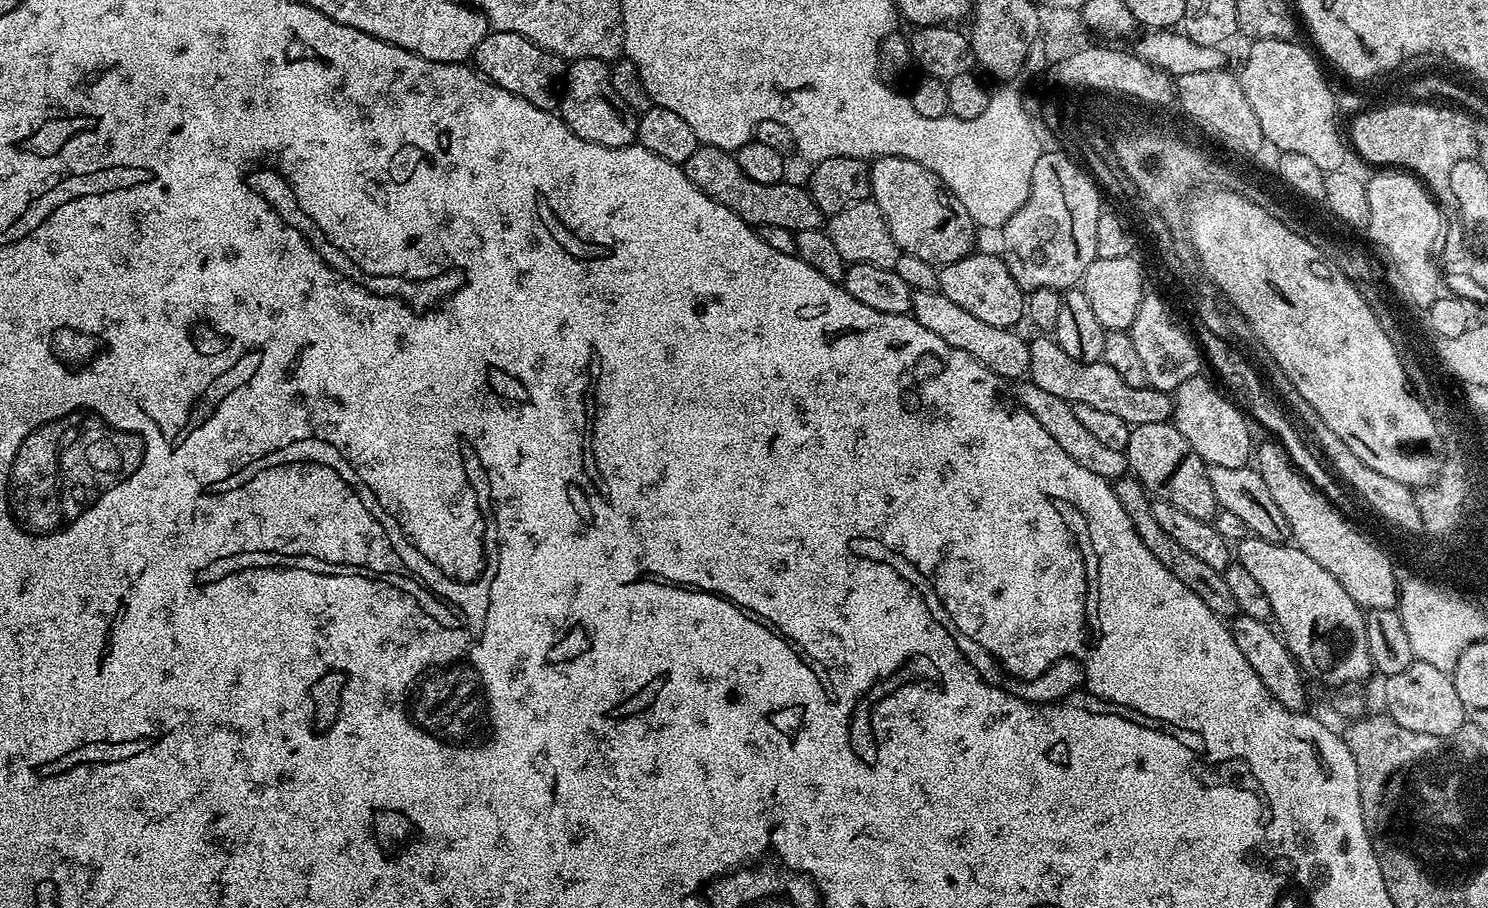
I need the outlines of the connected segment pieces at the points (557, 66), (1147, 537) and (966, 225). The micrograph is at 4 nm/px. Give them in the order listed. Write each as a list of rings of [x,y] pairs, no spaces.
[[[495,30],[489,31],[482,42],[478,42],[474,67],[485,80],[502,86],[502,90],[510,90],[510,94],[518,94],[518,98],[526,98],[526,102],[549,110],[557,107],[562,81],[566,75],[565,57],[555,56],[545,48],[539,48],[524,36]]]
[[[1135,475],[1121,476],[1119,480],[1115,481],[1114,487],[1118,502],[1122,502],[1138,538],[1142,538],[1146,550],[1150,550],[1150,554],[1154,554],[1154,558],[1158,558],[1158,562],[1162,562],[1162,566],[1166,566],[1166,570],[1170,570],[1170,574],[1174,574],[1178,578],[1178,582],[1190,586],[1190,590],[1194,590],[1194,594],[1198,594],[1198,598],[1202,598],[1202,602],[1206,602],[1206,606],[1210,606],[1210,610],[1214,610],[1216,616],[1235,617],[1238,609],[1234,602],[1234,594],[1230,594],[1230,586],[1226,586],[1223,572],[1214,570],[1214,566],[1206,566],[1206,562],[1202,562],[1202,558],[1194,558],[1194,554],[1190,554],[1190,550],[1182,550],[1182,546],[1178,546],[1178,542],[1174,542],[1174,538],[1170,538],[1170,534],[1166,534],[1166,530],[1162,530],[1158,526],[1158,521],[1154,519],[1152,513],[1150,493],[1136,479]]]
[[[881,156],[871,161],[872,195],[871,199],[882,210],[886,222],[890,226],[890,234],[896,239],[896,244],[905,253],[922,258],[937,266],[953,264],[973,251],[972,243],[976,240],[978,225],[970,218],[966,206],[954,195],[947,186],[926,166],[901,156]]]

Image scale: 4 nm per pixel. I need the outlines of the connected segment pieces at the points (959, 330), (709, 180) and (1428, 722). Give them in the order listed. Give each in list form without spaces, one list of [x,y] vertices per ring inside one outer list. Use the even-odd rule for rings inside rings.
[[[939,290],[913,292],[910,315],[922,326],[926,326],[926,330],[930,330],[930,334],[938,334],[938,338],[942,338],[942,342],[946,342],[952,348],[966,350],[1005,381],[1011,382],[1011,380],[1016,379],[1019,381],[1029,375],[1028,367],[1031,362],[1030,350],[1028,349],[1029,341],[1023,340],[1018,334],[1019,331],[990,326],[988,323],[974,318],[974,314],[962,310],[962,306],[950,302],[950,298],[946,298],[944,292]]]
[[[700,144],[683,162],[686,178],[698,186],[710,198],[714,198],[722,206],[726,206],[734,214],[738,214],[746,223],[753,226],[782,226],[797,233],[802,230],[821,227],[825,223],[824,213],[818,210],[814,198],[808,193],[807,187],[789,182],[778,184],[759,184],[746,174],[742,174],[742,166],[738,166],[735,155],[724,152],[709,144]]]
[[[1413,659],[1406,670],[1387,677],[1383,683],[1387,715],[1398,722],[1398,726],[1406,726],[1406,730],[1431,736],[1449,736],[1464,727],[1466,717],[1462,702],[1458,702],[1458,690],[1451,675],[1438,670],[1438,666],[1430,666],[1426,662]]]

